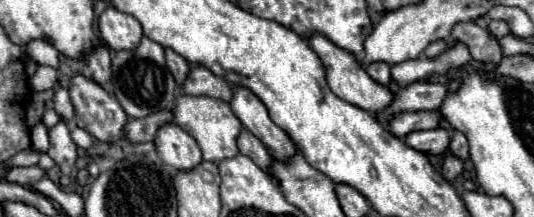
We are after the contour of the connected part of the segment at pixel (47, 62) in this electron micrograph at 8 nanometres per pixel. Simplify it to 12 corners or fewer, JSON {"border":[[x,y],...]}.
{"border":[[31,40],[27,56],[59,70],[59,52],[47,40]]}

